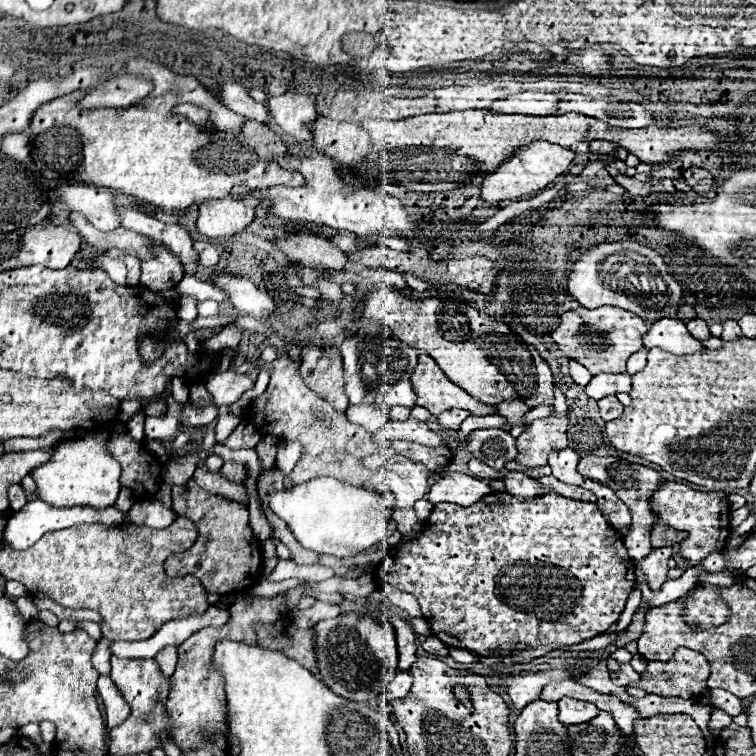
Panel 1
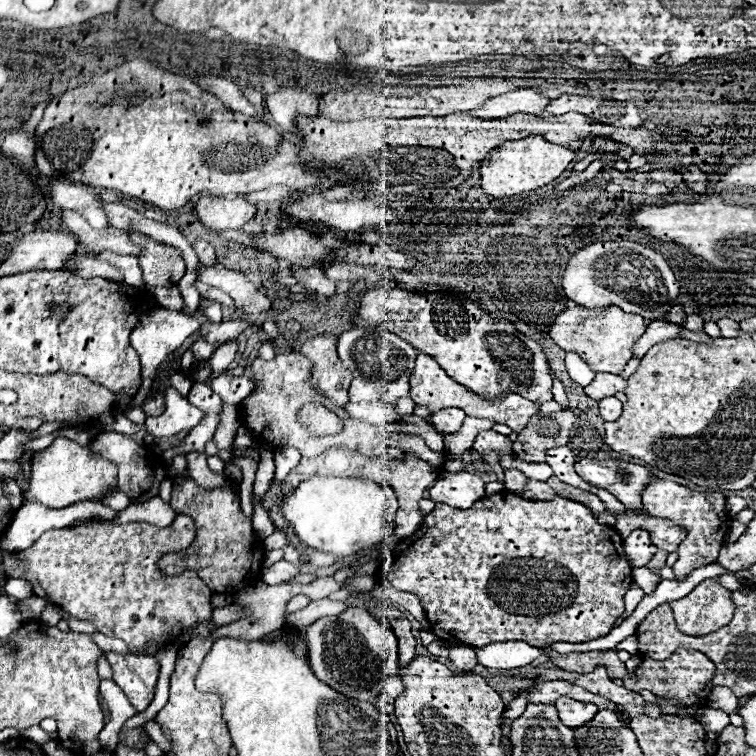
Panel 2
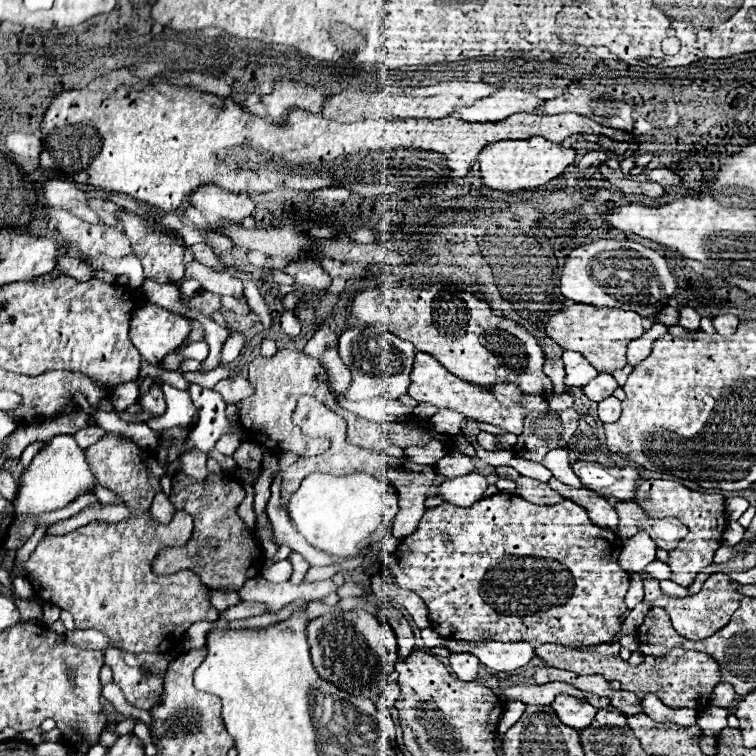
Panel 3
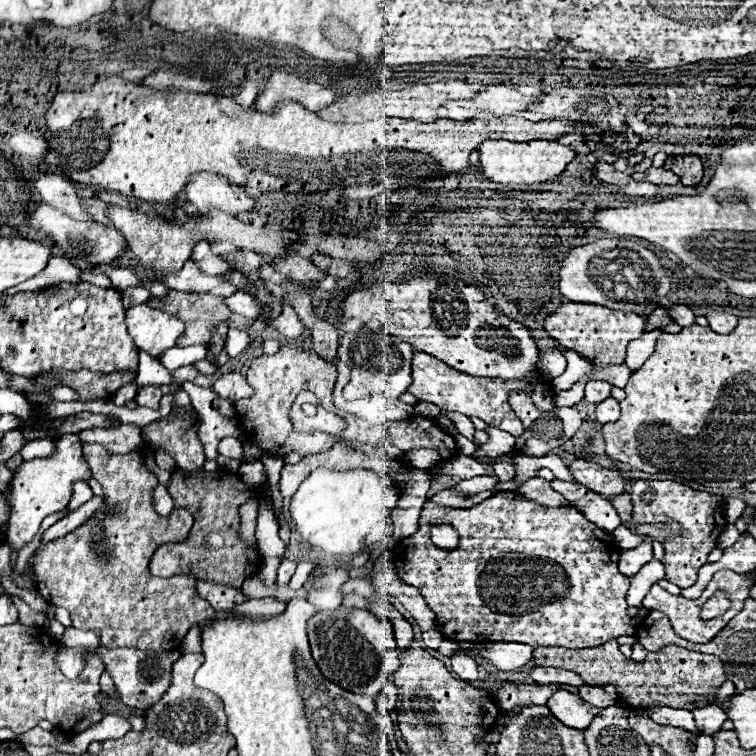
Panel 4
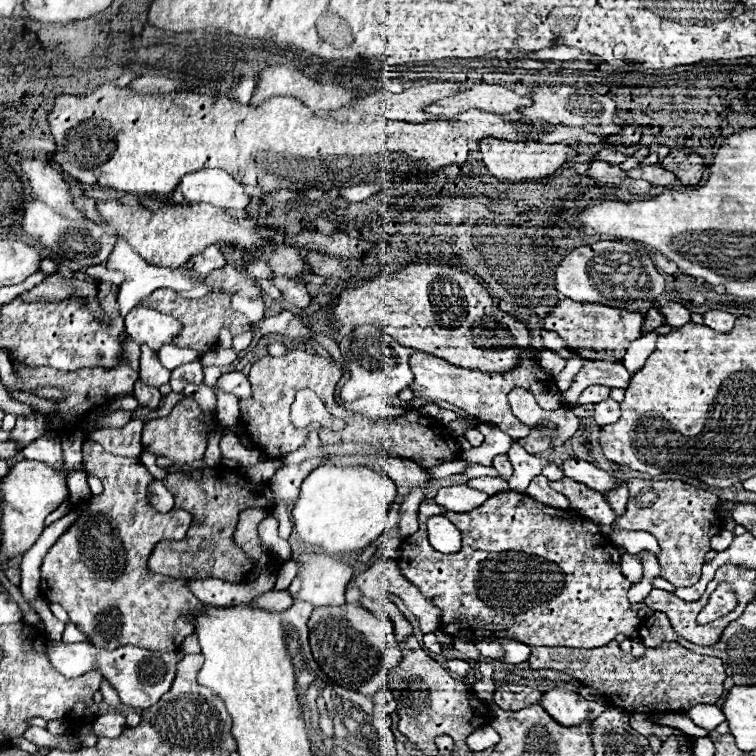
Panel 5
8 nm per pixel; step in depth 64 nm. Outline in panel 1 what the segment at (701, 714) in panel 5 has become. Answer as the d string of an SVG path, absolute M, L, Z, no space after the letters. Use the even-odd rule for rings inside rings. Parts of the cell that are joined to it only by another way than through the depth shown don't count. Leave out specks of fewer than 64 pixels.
M714 710L714 712L710 714L708 730L710 730L710 734L712 734L712 736L718 736L718 734L720 734L720 730L722 730L722 728L726 728L730 722L732 722L732 716L728 716L728 714L726 714L726 712L722 712L722 710Z

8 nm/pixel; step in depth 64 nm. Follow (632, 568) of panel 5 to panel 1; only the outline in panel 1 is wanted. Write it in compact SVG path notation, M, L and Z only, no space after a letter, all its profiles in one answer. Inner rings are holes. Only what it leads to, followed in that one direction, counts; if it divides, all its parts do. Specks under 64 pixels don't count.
M586 456L580 460L578 464L578 472L588 478L588 480L598 480L600 484L606 484L608 488L612 488L616 492L616 496L630 508L632 512L632 528L630 528L630 534L624 536L624 544L630 552L630 558L634 562L638 560L644 560L650 552L652 552L652 546L650 546L650 528L652 528L652 522L656 522L656 514L650 510L650 504L648 504L648 498L650 494L662 484L662 476L648 468L648 466L640 466L640 464L634 464L634 462L628 462L624 458L598 458L598 456Z

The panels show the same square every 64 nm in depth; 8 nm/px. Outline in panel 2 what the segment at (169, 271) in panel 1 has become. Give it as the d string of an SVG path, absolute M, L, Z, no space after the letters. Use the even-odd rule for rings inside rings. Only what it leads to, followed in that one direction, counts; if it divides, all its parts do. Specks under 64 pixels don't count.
M130 230L130 238L138 248L142 248L142 256L138 256L138 260L148 286L174 286L180 282L186 272L180 250L156 242L138 230Z

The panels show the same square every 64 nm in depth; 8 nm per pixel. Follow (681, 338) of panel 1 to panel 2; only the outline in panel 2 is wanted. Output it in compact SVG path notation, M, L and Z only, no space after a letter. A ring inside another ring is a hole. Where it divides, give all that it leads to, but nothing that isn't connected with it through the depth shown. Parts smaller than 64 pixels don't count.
M662 320L650 322L648 330L644 332L644 336L638 338L638 342L634 344L634 348L632 348L632 358L642 358L642 356L646 356L646 352L648 352L654 344L658 344L658 342L662 342L662 340L680 338L678 332L680 332L680 326L678 326L678 324L670 324L670 322L662 322Z

